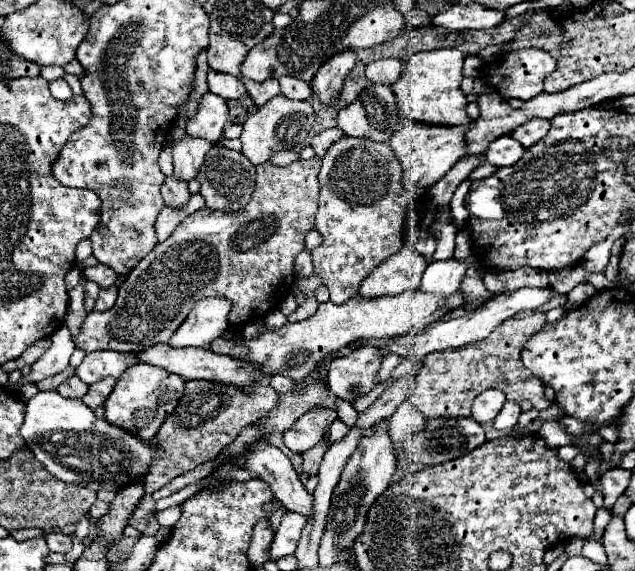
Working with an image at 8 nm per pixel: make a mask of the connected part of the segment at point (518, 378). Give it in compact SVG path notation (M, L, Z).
M532 311L526 315L514 315L506 319L488 339L478 343L468 343L456 349L442 349L434 351L424 357L424 365L418 371L416 385L412 395L408 397L418 411L422 411L424 419L438 419L438 417L470 417L472 401L484 389L500 389L504 391L508 401L530 401L534 409L546 409L552 405L544 399L544 383L530 375L526 367L520 363L520 351L530 337L542 331L546 325L546 315L540 311Z

